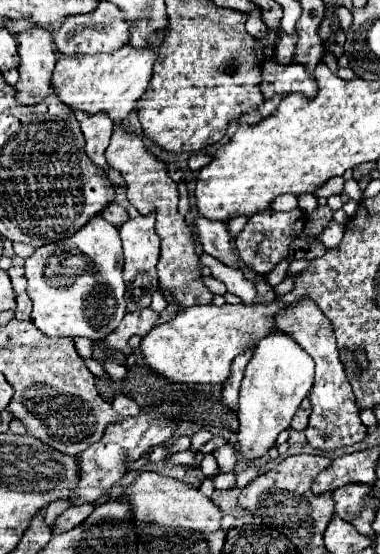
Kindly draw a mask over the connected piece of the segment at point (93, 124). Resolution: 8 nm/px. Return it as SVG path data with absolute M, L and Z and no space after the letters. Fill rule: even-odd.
M74 111L80 129L84 133L86 139L86 153L92 157L92 161L96 165L100 165L102 169L110 169L104 157L106 147L110 145L110 137L112 137L112 121L108 119L108 115L104 115L104 111L98 111L96 115L84 115L82 111Z

